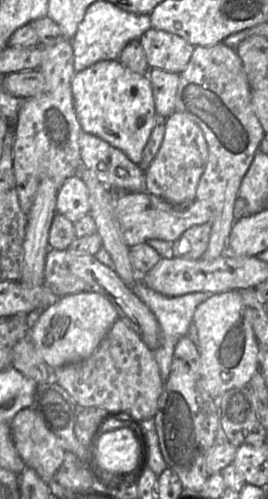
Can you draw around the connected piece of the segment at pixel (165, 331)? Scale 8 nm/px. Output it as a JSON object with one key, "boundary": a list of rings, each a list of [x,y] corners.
{"boundary":[[[136,281],[132,286],[132,290],[151,310],[160,326],[161,345],[158,349],[153,351],[153,354],[159,367],[161,379],[165,384],[170,374],[175,346],[179,339],[188,335],[198,348],[198,332],[193,322],[193,315],[196,307],[211,295],[217,293],[193,292],[181,296],[169,297],[150,289],[142,281]]]}

